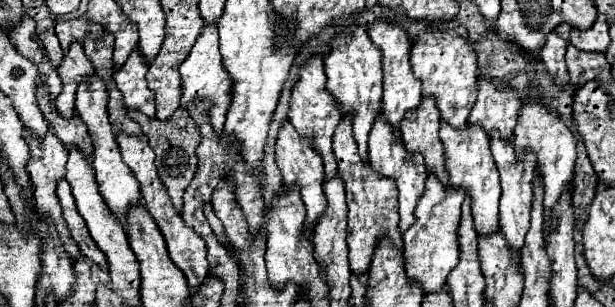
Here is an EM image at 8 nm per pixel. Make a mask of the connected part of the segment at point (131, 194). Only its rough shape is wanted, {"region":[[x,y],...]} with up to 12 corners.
{"region":[[91,74],[75,106],[93,138],[99,192],[117,218],[141,200],[107,118],[105,82]]}

